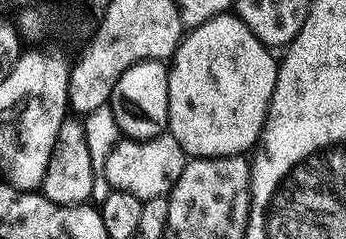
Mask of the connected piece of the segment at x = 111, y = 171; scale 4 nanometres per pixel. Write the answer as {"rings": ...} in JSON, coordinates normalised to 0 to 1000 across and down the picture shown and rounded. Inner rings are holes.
{"rings":[[[477,552],[436,586],[350,582],[306,669],[298,736],[324,795],[370,803],[405,841],[480,820],[526,728],[543,649],[514,586]]]}

